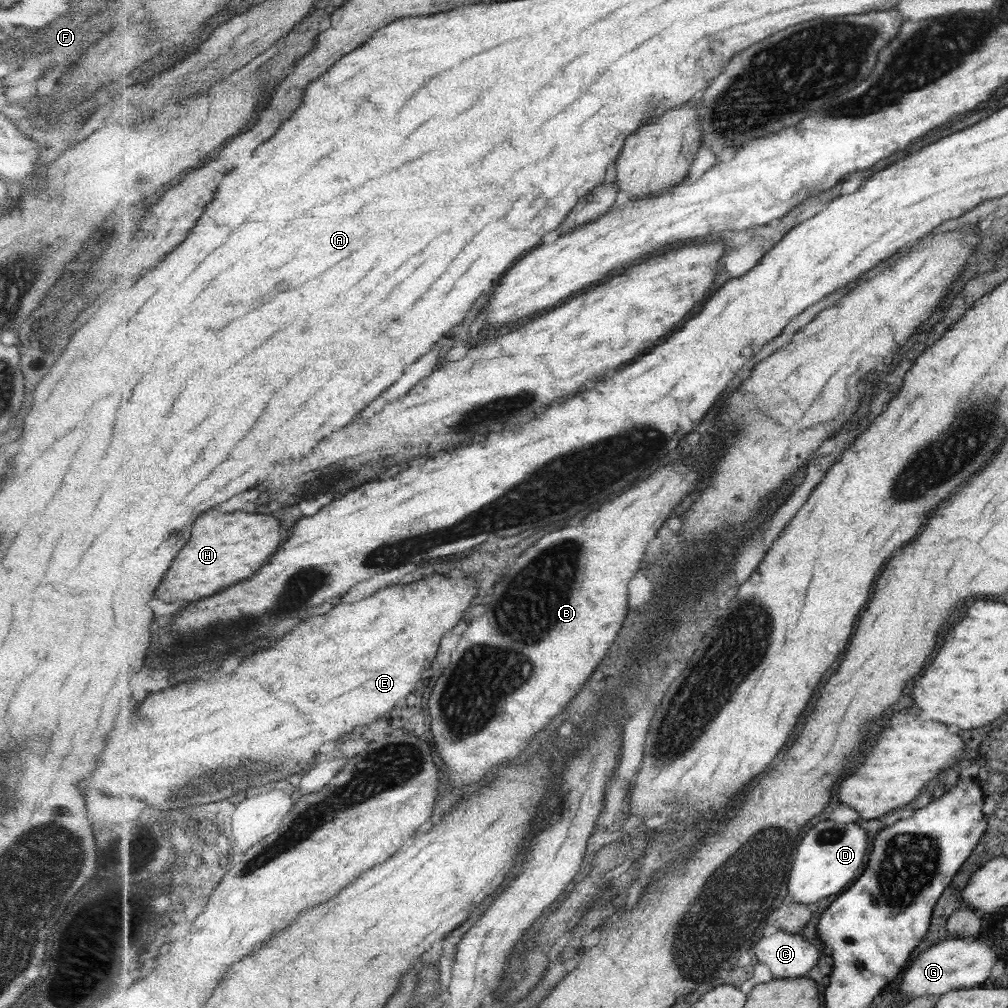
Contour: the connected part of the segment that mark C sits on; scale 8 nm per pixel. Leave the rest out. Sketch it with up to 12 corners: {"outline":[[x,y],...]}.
{"outline":[[785,929],[755,946],[775,979],[814,975],[822,951]]}

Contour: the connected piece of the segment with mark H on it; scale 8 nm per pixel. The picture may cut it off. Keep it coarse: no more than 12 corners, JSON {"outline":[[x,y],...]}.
{"outline":[[209,510],[156,596],[199,601],[253,578],[289,536]]}

